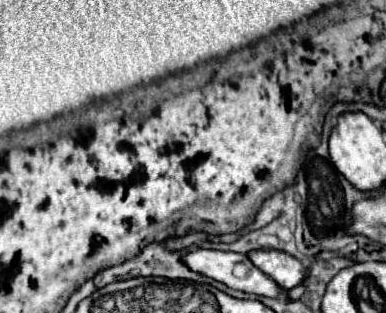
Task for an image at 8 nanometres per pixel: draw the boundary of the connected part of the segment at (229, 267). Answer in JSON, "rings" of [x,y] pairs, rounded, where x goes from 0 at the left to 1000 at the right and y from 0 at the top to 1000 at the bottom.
{"rings":[[[513,792],[466,824],[497,869],[585,907],[601,927],[627,927],[668,946],[720,946],[725,920],[705,888],[679,875],[637,812],[528,799]]]}

